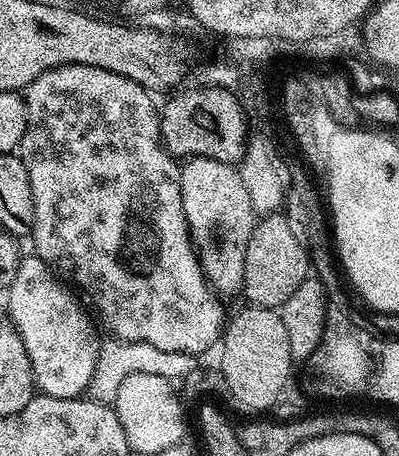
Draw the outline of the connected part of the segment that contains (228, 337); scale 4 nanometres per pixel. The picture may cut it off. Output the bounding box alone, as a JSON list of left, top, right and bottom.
[218,305,294,413]

